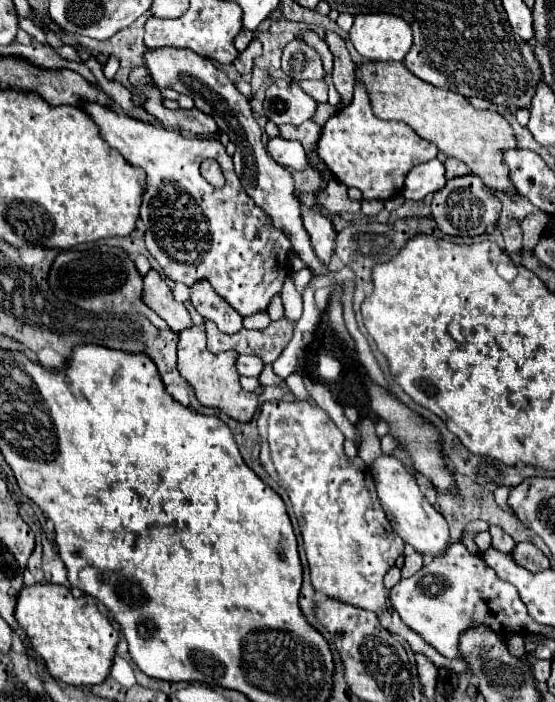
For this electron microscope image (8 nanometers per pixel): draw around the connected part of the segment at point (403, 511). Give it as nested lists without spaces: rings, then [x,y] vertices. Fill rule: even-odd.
[[[393,454],[377,456],[371,462],[369,470],[373,474],[385,516],[393,522],[391,526],[395,528],[395,532],[421,554],[435,556],[435,554],[443,552],[443,548],[447,548],[447,544],[449,544],[449,526],[447,526],[445,518],[435,510],[435,506],[431,506],[427,502],[427,498],[423,496],[423,492],[419,490],[419,486],[415,482],[415,476],[411,474],[411,470],[407,470],[407,466]]]

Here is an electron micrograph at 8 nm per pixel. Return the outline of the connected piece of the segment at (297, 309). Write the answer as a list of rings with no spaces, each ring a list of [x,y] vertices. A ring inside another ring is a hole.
[[[293,274],[285,280],[281,298],[283,298],[283,306],[285,306],[285,316],[289,316],[291,322],[293,320],[297,322],[301,318],[301,312],[303,312],[303,302],[301,302],[301,294],[293,286]]]

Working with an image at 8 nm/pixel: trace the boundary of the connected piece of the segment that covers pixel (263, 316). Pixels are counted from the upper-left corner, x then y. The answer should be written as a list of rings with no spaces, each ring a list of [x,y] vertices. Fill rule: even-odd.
[[[261,312],[261,314],[255,314],[255,316],[247,316],[243,320],[243,326],[245,328],[255,328],[255,330],[263,330],[269,326],[269,314],[267,312]]]

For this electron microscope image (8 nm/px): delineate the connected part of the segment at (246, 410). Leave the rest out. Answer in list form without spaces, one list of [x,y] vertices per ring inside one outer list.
[[[191,326],[183,332],[179,332],[179,372],[185,376],[185,380],[193,386],[197,400],[203,406],[219,408],[223,414],[231,416],[237,422],[251,422],[255,416],[255,410],[259,406],[255,392],[243,392],[239,384],[239,374],[235,372],[235,356],[237,352],[223,352],[223,354],[211,354],[205,346],[205,326]]]

